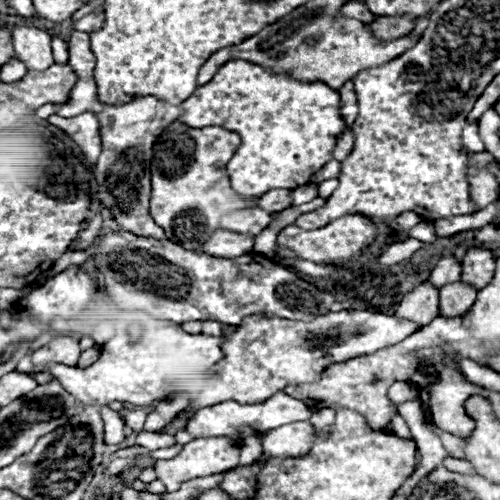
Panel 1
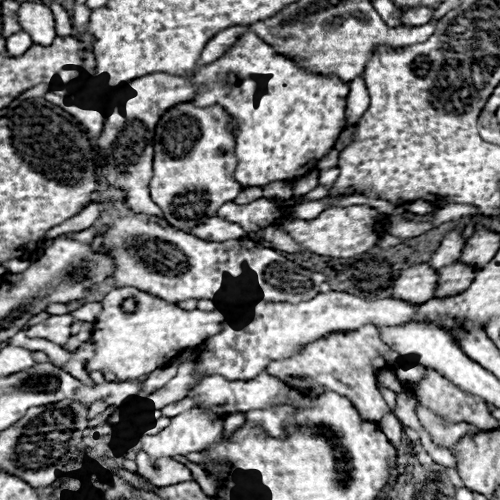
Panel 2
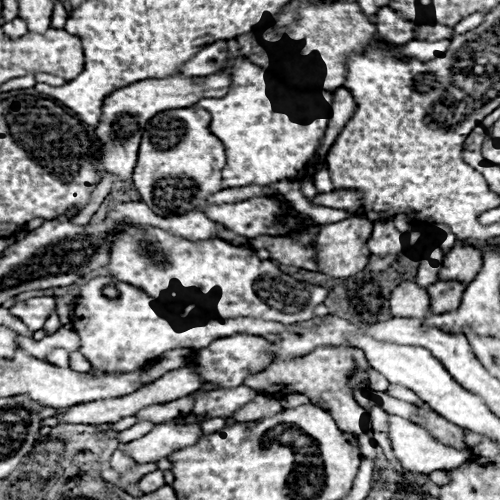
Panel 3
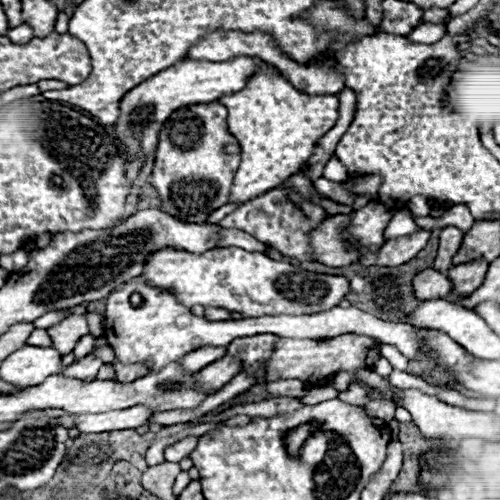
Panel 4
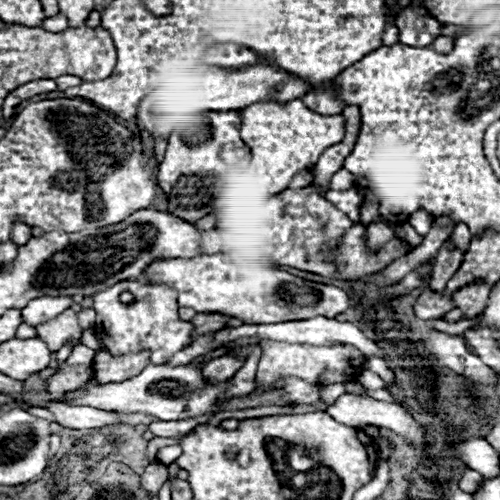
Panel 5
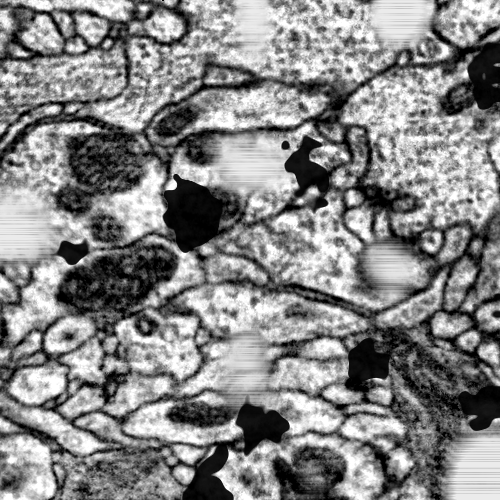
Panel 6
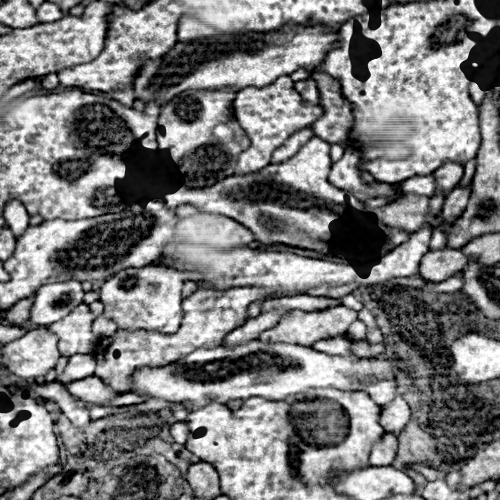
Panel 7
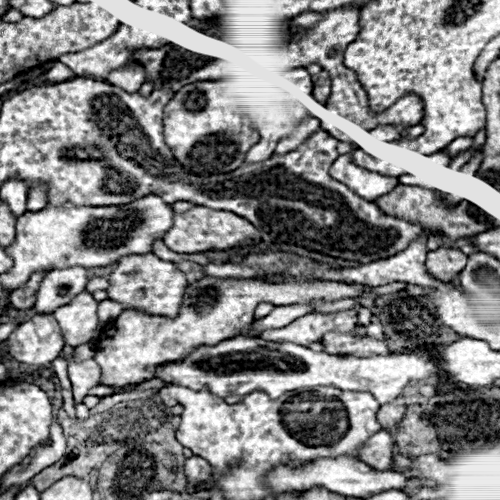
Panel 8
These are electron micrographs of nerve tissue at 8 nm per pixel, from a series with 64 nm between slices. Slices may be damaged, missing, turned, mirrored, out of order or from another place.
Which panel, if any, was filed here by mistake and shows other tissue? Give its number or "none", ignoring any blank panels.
none

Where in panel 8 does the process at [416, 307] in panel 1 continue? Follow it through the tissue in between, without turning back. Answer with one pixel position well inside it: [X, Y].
[442, 263]

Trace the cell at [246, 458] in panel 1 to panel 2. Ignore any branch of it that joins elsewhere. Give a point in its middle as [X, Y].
[233, 423]

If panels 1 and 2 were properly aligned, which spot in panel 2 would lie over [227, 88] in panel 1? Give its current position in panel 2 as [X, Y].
[234, 66]

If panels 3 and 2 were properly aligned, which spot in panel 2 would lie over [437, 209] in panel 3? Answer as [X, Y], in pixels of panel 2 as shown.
[468, 188]

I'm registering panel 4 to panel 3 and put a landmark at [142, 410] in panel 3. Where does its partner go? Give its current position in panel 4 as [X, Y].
[167, 411]

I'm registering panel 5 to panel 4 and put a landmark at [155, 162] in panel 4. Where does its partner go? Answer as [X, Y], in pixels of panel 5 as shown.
[161, 162]

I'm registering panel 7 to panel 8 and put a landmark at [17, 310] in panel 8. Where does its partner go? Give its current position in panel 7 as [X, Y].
[16, 323]

